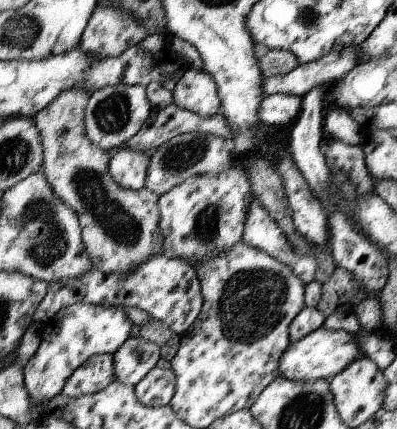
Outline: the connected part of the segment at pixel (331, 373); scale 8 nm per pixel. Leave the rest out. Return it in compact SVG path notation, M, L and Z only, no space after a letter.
M321 327L299 342L291 342L279 361L279 374L286 379L302 383L330 380L345 370L358 356L362 354L352 335L344 330L334 331Z

